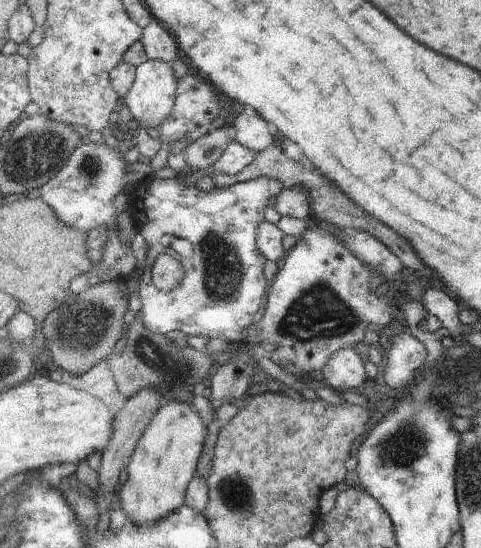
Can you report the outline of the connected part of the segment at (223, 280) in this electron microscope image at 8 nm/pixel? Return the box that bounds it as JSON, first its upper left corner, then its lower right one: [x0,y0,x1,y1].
[133,175,286,349]

